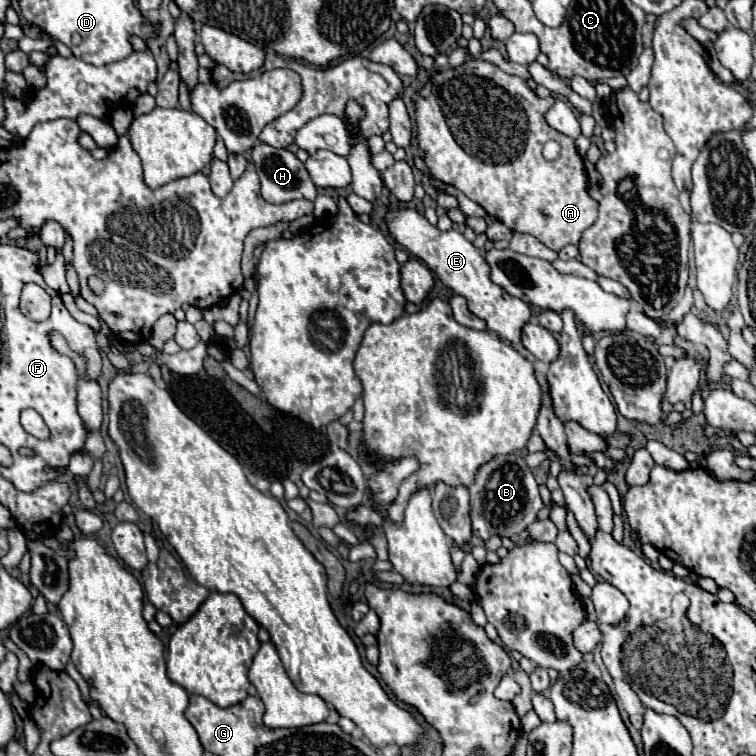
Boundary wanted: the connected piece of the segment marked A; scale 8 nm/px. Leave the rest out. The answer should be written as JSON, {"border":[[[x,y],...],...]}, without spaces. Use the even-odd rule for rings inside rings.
{"border":[[[468,60],[468,62],[464,62],[462,66],[458,66],[458,68],[454,70],[454,78],[450,78],[448,82],[438,84],[438,82],[436,82],[436,76],[432,76],[432,78],[422,86],[422,90],[418,92],[418,98],[416,98],[416,140],[418,140],[418,148],[420,148],[420,152],[422,152],[422,158],[424,158],[426,166],[428,166],[428,172],[430,172],[436,180],[458,188],[458,190],[460,190],[462,194],[466,194],[470,200],[478,202],[478,204],[488,212],[488,216],[500,220],[500,222],[502,222],[504,226],[508,226],[512,232],[532,234],[532,236],[538,238],[542,244],[546,244],[550,250],[556,250],[556,252],[558,252],[558,250],[564,248],[566,244],[578,244],[582,232],[584,232],[588,226],[594,224],[594,220],[596,220],[596,216],[598,216],[598,202],[592,200],[592,198],[588,196],[586,170],[584,170],[584,162],[582,162],[580,154],[576,152],[574,138],[560,134],[558,130],[554,130],[554,128],[548,126],[548,122],[546,122],[546,110],[550,110],[550,108],[554,106],[554,102],[556,102],[556,100],[554,100],[552,96],[548,96],[548,98],[538,98],[538,96],[524,84],[522,78],[510,76],[510,74],[502,72],[498,66],[494,66],[494,64],[490,64],[490,62],[484,62],[484,60]],[[548,140],[556,140],[556,142],[560,142],[560,146],[562,146],[560,158],[556,158],[556,160],[552,160],[552,162],[544,160],[544,156],[542,156],[542,146],[544,146],[544,142],[548,142]]]}

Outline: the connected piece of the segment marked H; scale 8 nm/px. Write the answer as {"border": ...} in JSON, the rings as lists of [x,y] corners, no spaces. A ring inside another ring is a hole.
{"border":[[[258,142],[252,148],[252,162],[254,162],[256,172],[260,176],[262,196],[266,200],[270,200],[272,204],[288,202],[288,200],[296,200],[296,198],[306,198],[306,200],[314,200],[316,198],[316,186],[314,186],[306,166],[304,166],[304,162],[298,160],[294,152],[282,150],[282,148],[274,148],[274,146],[264,144],[264,142]]]}

